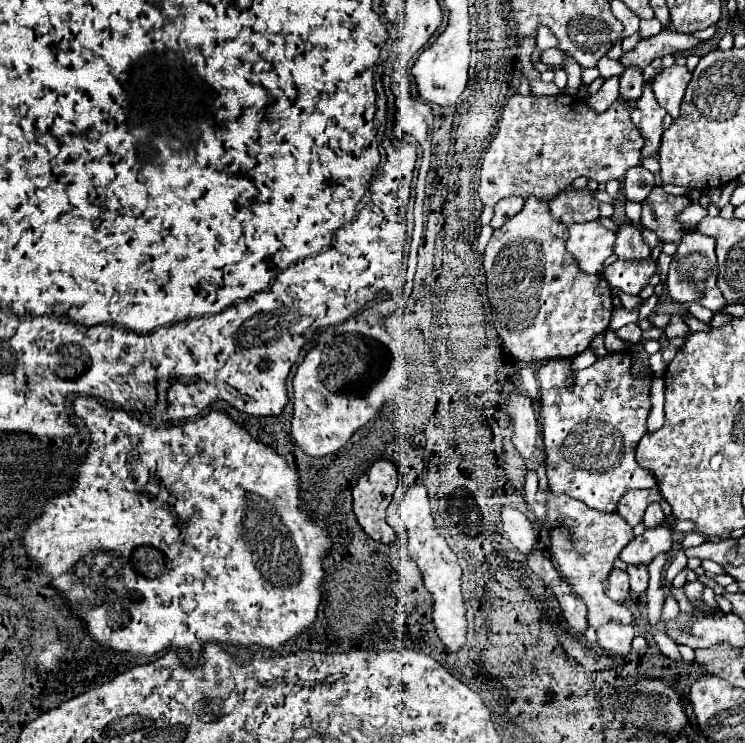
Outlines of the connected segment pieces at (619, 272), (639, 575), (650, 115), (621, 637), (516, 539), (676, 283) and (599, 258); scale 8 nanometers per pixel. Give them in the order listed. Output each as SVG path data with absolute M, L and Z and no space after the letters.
M651 258L647 260L617 260L611 266L603 270L603 276L607 278L611 288L619 288L625 294L637 296L641 288L649 284L649 276L657 270L655 262Z
M637 564L637 566L629 566L627 568L629 576L631 576L631 590L635 594L641 594L647 590L647 582L649 582L649 572L645 564Z
M643 88L643 96L637 102L635 112L631 114L631 118L635 120L635 126L639 128L639 132L645 138L645 146L641 150L643 158L647 156L655 156L659 152L659 142L661 142L661 120L665 116L665 110L657 104L653 90L651 88Z
M611 620L597 628L597 638L599 638L599 644L611 650L613 654L629 654L631 642L635 638L635 626Z
M503 508L501 524L503 524L503 532L509 536L509 540L521 554L527 556L533 552L537 538L535 538L529 518L523 512L515 508Z
M689 232L677 252L673 254L673 262L667 274L667 294L671 300L681 304L697 304L701 302L705 290L717 286L717 258L715 258L715 240L711 236L703 236L699 232Z
M599 222L575 224L569 226L565 246L585 274L601 274L603 262L613 254L615 232L607 230Z

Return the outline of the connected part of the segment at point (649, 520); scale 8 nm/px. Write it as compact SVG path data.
M649 504L647 506L647 510L645 510L645 516L643 516L643 524L647 526L647 528L651 528L651 526L659 526L659 524L663 524L665 522L665 514L661 512L660 504Z

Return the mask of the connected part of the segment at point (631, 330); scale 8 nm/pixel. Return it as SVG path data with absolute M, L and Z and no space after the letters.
M630 323L619 330L615 331L618 338L627 341L629 343L637 343L642 335L642 330L638 326L638 323Z

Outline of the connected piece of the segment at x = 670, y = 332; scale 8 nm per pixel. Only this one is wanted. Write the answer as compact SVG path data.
M672 315L668 326L665 328L665 334L669 339L684 337L689 335L690 329L679 315Z

